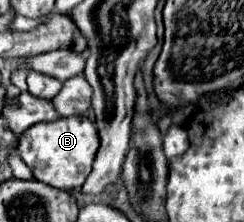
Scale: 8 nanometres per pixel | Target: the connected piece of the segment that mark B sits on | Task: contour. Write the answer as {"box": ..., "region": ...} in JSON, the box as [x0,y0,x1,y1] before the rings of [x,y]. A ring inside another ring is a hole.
{"box":[17,116,99,190],"region":[[[69,116],[55,122],[41,122],[25,130],[19,138],[17,152],[31,168],[33,178],[59,190],[81,188],[91,172],[95,152],[99,148],[99,136],[95,124],[87,116]]]}

